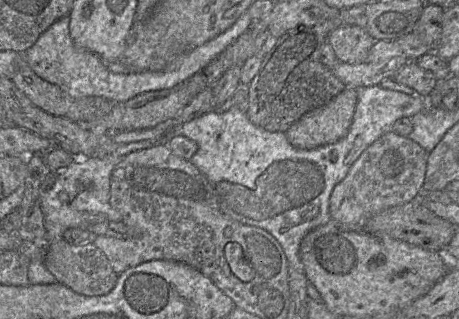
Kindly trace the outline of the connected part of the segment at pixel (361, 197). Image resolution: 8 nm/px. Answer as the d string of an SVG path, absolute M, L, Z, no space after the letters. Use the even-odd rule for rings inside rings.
M394 131L385 133L362 152L345 178L333 188L329 201L331 219L346 225L359 225L390 207L418 198L426 166L427 152L418 143Z

